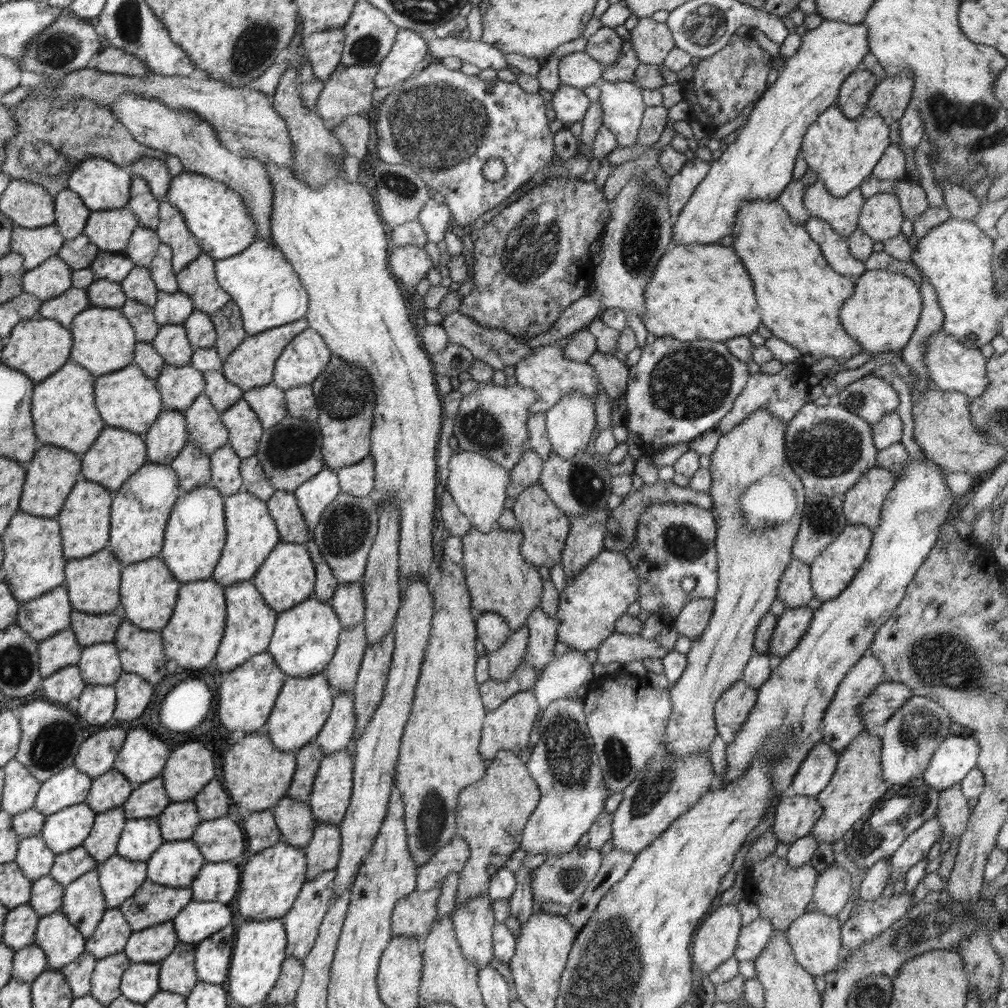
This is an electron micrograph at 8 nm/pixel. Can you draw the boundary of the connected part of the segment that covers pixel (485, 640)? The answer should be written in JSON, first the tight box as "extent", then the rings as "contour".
{"extent":[475,612,513,654],"contour":[[[483,612],[475,622],[477,638],[484,644],[487,654],[497,651],[513,632],[504,618],[494,612]]]}

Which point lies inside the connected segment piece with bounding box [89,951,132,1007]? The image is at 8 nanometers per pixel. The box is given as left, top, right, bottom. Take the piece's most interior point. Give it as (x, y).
(105, 981)

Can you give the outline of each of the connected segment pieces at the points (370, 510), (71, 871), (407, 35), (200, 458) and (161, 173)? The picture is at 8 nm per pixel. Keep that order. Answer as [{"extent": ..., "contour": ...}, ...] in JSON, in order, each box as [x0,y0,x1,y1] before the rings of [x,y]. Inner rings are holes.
[{"extent":[312,492,379,584],"contour":[[[341,492],[324,509],[320,522],[314,529],[312,539],[318,545],[322,558],[330,567],[338,584],[362,581],[378,525],[379,511],[369,496],[359,498]]]},{"extent":[49,845,97,887],"contour":[[[80,845],[65,853],[57,854],[49,875],[65,887],[89,870],[95,869],[97,865],[95,858]]]},{"extent":[374,29,429,91],"contour":[[[398,29],[390,52],[381,60],[374,80],[376,89],[387,91],[416,74],[429,61],[426,37],[414,30]]]},{"extent":[170,445,211,493],"contour":[[[184,445],[170,466],[176,471],[182,493],[205,487],[211,479],[209,455],[192,445]]]},{"extent":[127,157,173,202],"contour":[[[144,157],[127,166],[133,176],[143,178],[150,187],[151,193],[162,202],[169,189],[173,177],[166,167],[166,160]]]}]

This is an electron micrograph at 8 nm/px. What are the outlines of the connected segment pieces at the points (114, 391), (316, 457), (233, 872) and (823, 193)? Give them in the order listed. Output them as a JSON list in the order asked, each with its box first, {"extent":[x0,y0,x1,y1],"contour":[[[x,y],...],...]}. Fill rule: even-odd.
[{"extent":[94,363,164,435],"contour":[[[133,363],[120,370],[96,377],[94,398],[96,408],[106,426],[129,430],[138,435],[147,433],[160,411],[164,409],[154,379],[148,378],[142,369]]]},{"extent":[255,413,324,492],"contour":[[[288,413],[277,425],[263,432],[255,455],[275,490],[294,492],[303,482],[310,480],[324,468],[322,442],[321,430],[316,421],[295,418]]]},{"extent":[190,862,240,905],"contour":[[[205,862],[190,887],[194,901],[228,905],[236,896],[239,884],[240,870],[236,862]]]},{"extent":[803,179,865,238],"contour":[[[818,179],[805,190],[803,204],[811,217],[828,222],[838,234],[847,238],[858,228],[865,199],[859,188],[846,196],[834,196],[825,187],[824,181]]]}]

